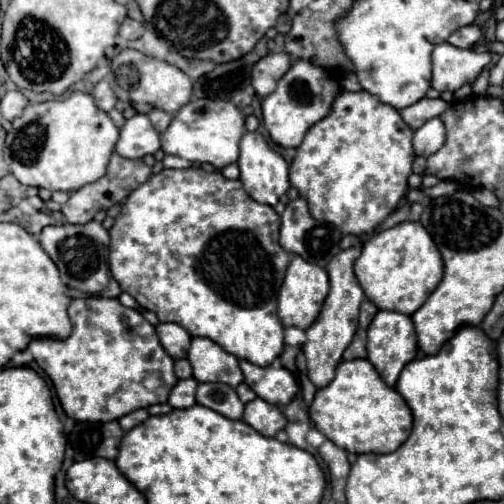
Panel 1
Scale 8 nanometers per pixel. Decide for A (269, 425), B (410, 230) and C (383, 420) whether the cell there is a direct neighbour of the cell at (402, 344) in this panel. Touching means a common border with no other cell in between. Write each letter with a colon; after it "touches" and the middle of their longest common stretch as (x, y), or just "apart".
A: apart
B: touches (396, 311)
C: touches (379, 374)

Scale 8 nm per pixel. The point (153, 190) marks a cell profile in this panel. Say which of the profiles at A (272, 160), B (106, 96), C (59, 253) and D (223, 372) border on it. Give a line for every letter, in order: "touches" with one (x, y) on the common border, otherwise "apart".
A: touches (251, 196)
B: apart
C: touches (108, 255)
D: touches (219, 345)

